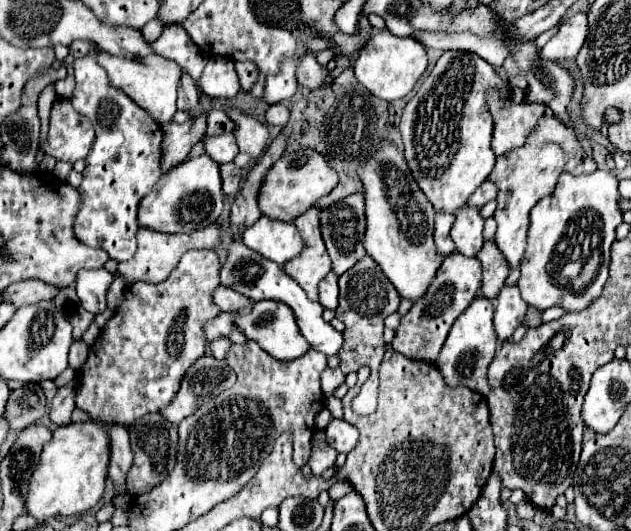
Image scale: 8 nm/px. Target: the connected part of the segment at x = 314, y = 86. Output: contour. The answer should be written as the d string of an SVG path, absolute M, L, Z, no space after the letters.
M312 54L302 56L296 76L298 76L300 86L306 86L310 90L318 90L318 88L324 88L324 86L332 84L330 70L326 66L318 64L316 62L316 56L312 56Z

